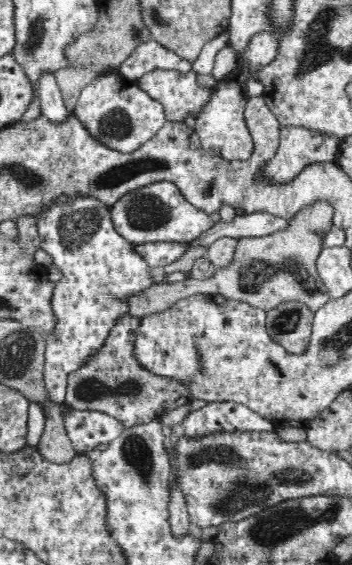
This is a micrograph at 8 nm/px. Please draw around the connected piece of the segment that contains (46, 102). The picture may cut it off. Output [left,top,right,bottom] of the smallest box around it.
[36,71,69,123]

